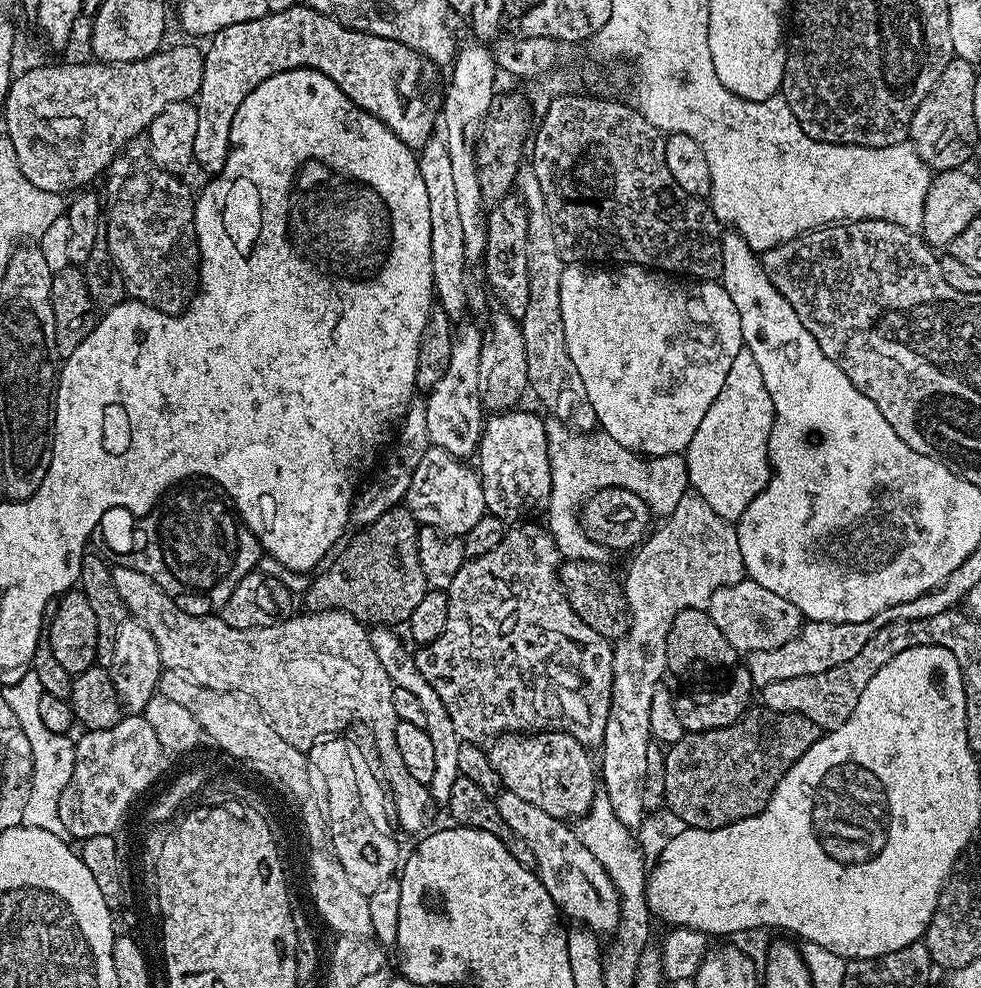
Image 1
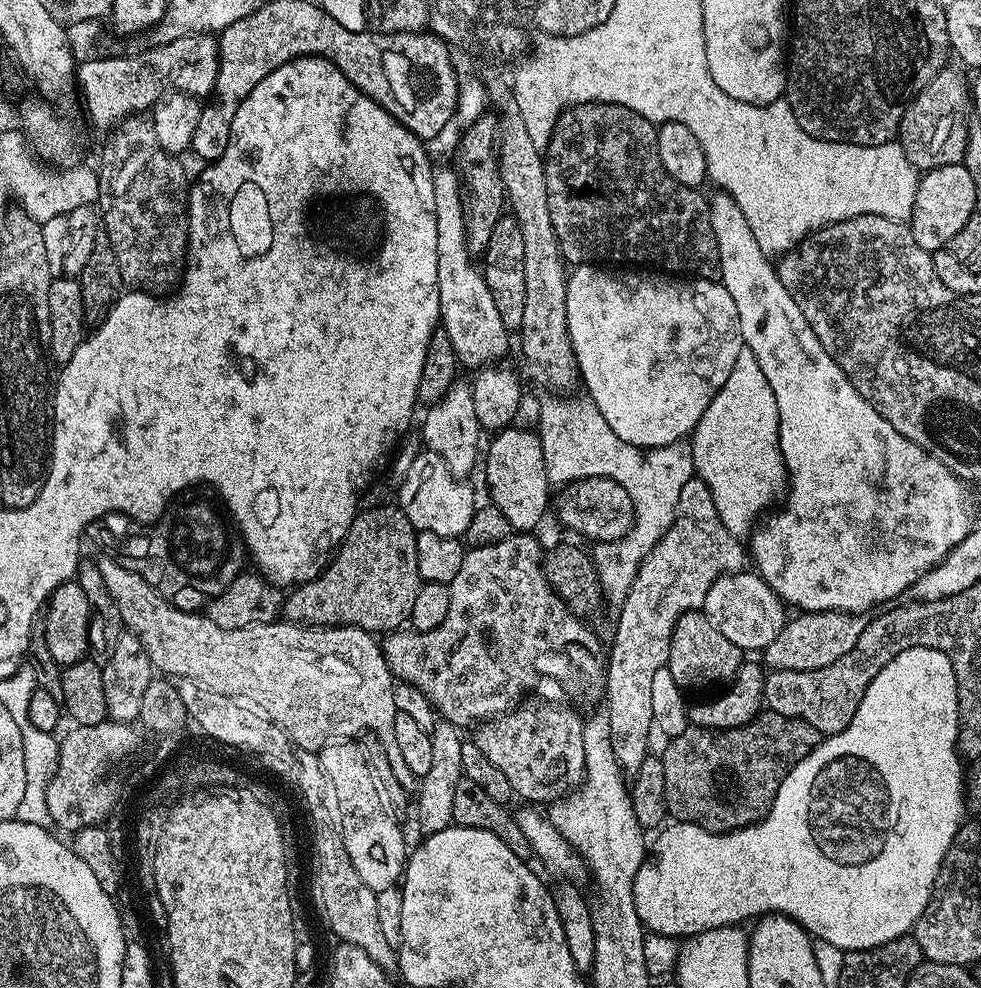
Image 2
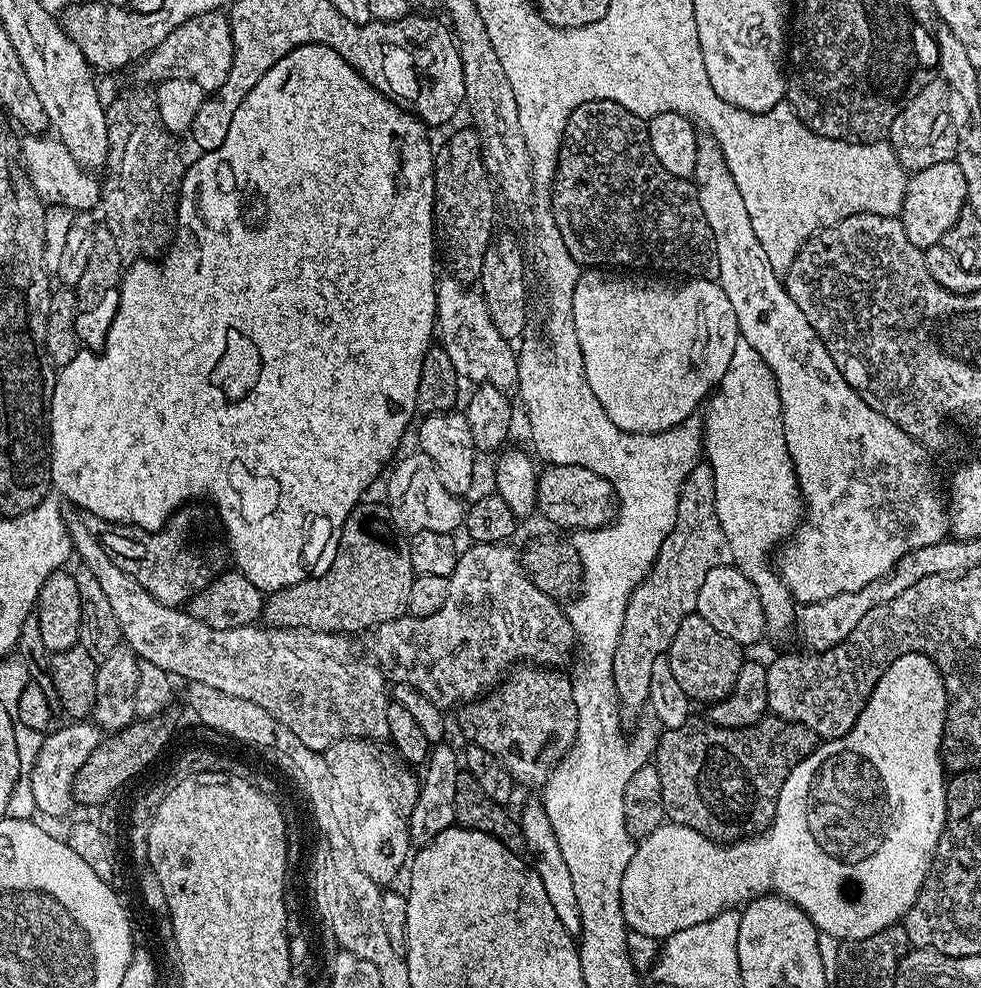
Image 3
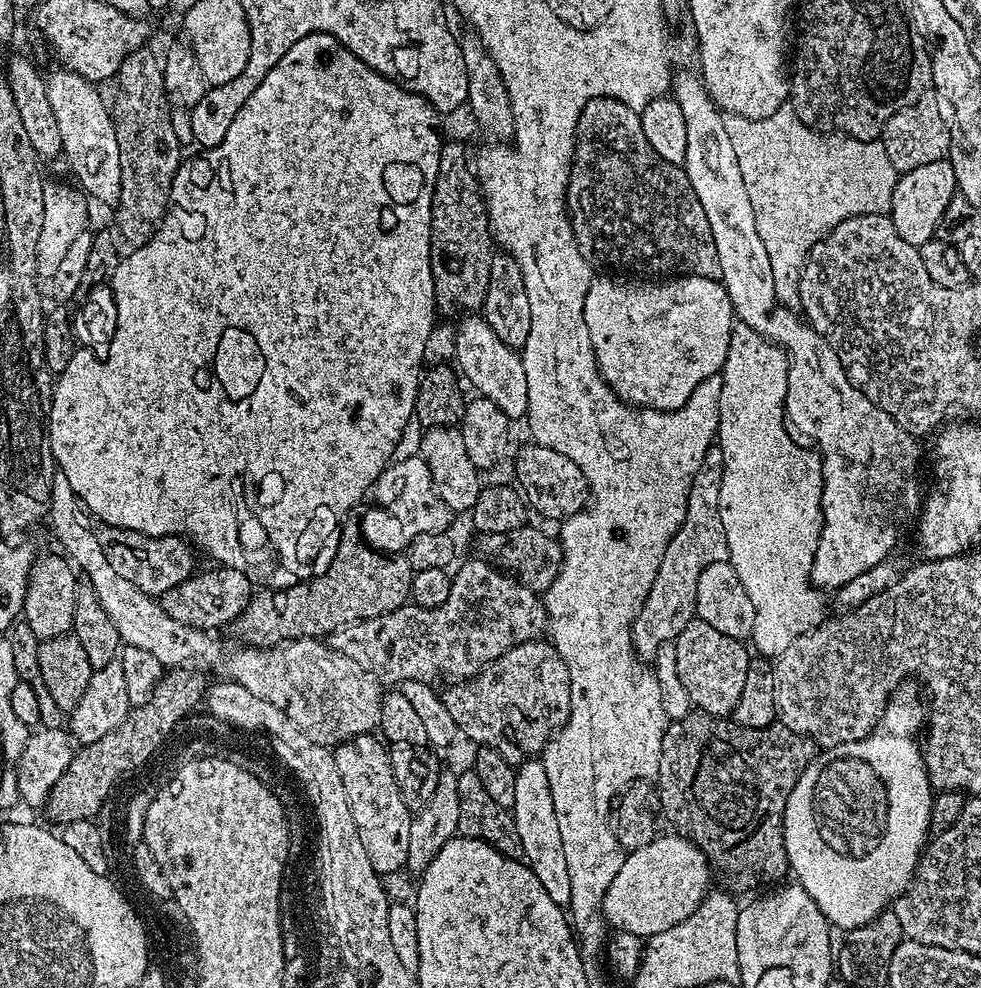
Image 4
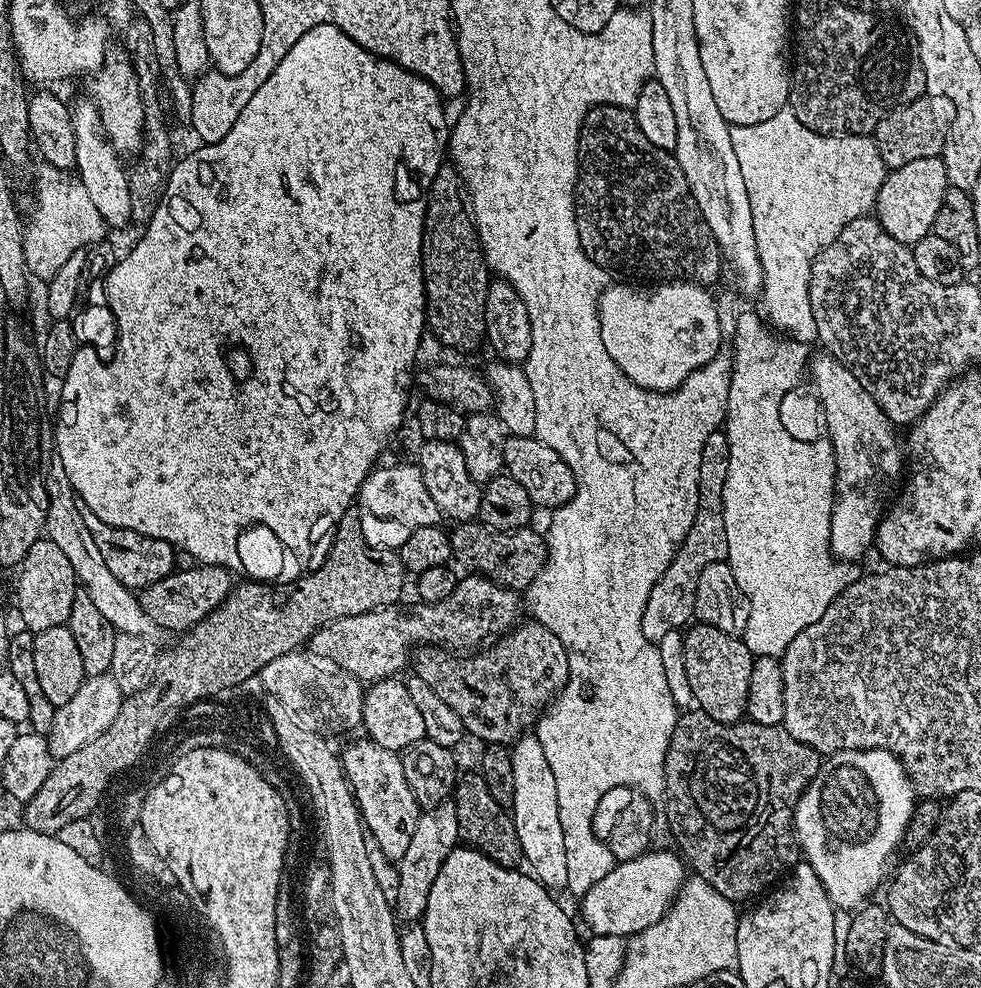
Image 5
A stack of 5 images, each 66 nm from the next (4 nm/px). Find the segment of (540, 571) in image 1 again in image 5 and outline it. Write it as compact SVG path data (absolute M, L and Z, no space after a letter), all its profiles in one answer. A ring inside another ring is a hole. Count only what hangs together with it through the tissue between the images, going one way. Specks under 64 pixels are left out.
M468 574L465 577L457 583L450 598L437 604L416 602L409 612L403 612L400 606L375 608L366 614L332 620L312 633L311 651L338 662L361 682L375 682L400 674L408 664L412 644L447 646L449 649L476 648L483 640L491 641L511 632L521 619L521 597L519 600L513 589L501 588L484 576Z

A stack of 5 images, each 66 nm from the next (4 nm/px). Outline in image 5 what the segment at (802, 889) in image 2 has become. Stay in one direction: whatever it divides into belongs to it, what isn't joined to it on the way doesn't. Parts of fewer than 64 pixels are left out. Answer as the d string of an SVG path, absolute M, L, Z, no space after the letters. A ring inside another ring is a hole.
M867 748L864 752L846 750L833 752L823 761L820 773L808 783L796 803L792 827L803 859L817 872L826 894L837 909L859 909L869 899L867 896L880 883L885 883L889 875L888 863L891 862L896 847L905 843L905 832L917 803L917 789L904 771L902 762L892 752L881 748ZM649 850L636 860L622 860L600 882L594 882L579 901L580 912L597 936L614 934L625 938L652 926L668 912L686 879L686 864L675 851Z

